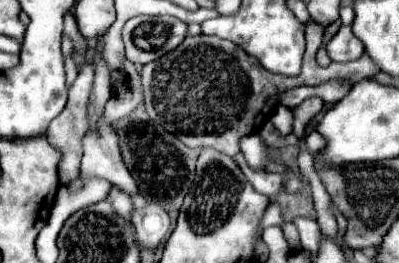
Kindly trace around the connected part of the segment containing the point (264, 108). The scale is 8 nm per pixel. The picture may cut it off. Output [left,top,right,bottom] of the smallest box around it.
[142,24,378,156]

